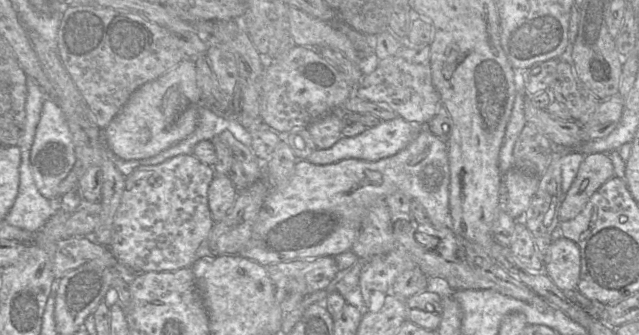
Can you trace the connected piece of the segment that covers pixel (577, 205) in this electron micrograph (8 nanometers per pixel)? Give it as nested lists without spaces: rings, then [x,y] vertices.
[[[607,153],[585,155],[559,211],[560,221],[575,218],[591,196],[609,179],[615,177],[613,164]]]

